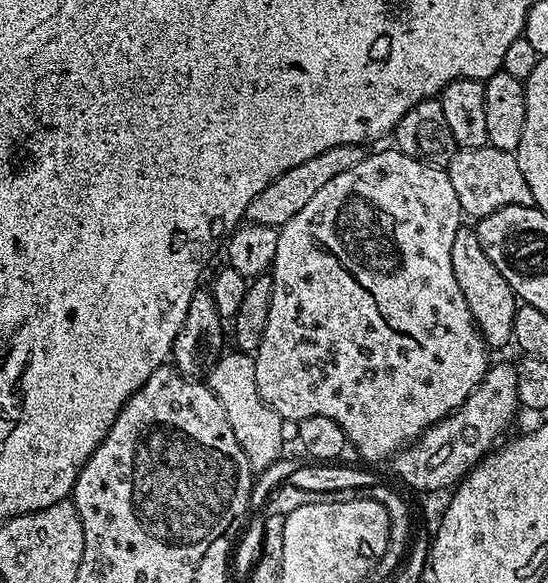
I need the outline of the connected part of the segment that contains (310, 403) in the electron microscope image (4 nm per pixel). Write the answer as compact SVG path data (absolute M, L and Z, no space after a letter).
M396 148L389 149L379 154L367 153L356 168L348 168L348 172L340 172L340 176L328 180L328 184L324 184L324 188L320 188L320 192L316 192L316 196L278 230L272 267L272 308L268 308L264 340L260 340L258 353L253 355L256 386L264 404L270 405L290 424L297 424L308 416L328 416L328 420L336 420L336 424L344 428L344 436L352 450L370 462L393 459L402 447L416 441L429 426L460 408L482 383L488 369L488 347L474 323L464 292L460 292L460 284L456 284L456 272L452 272L452 240L456 240L456 232L464 224L452 180L441 166L429 166L412 156L404 156Z

